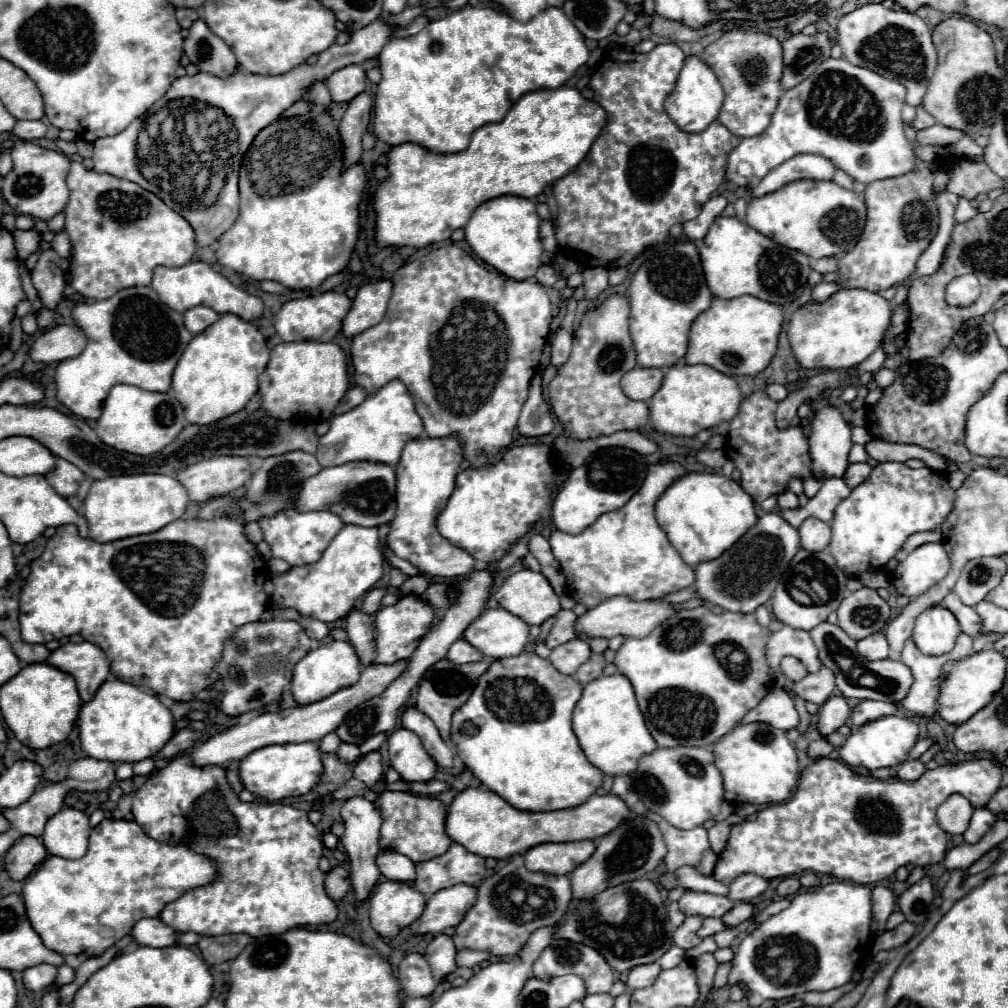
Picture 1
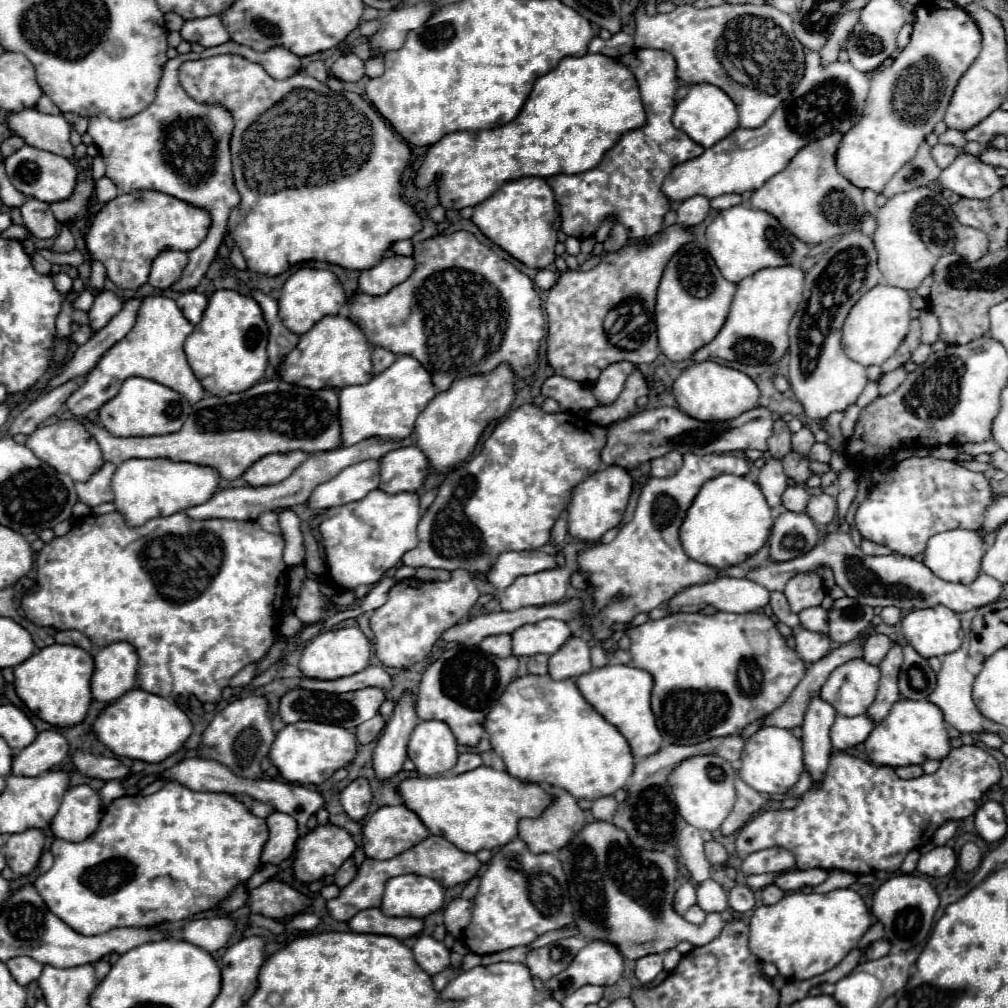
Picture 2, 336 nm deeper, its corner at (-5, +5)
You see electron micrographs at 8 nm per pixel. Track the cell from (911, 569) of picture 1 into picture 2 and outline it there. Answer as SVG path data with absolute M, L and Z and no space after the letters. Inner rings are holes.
M954 528L954 530L934 534L928 540L928 548L924 552L924 564L938 578L942 578L946 582L962 582L962 584L966 584L966 582L974 582L974 578L978 578L982 554L984 554L984 540L982 540L980 532Z

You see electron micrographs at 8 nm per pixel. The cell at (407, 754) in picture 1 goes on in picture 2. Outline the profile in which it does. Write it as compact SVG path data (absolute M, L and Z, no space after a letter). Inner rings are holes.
M420 722L410 736L408 758L424 776L446 774L456 764L458 742L444 722Z

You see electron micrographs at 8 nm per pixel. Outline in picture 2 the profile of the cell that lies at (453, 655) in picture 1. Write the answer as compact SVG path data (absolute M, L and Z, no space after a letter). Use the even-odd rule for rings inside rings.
M498 634L498 636L486 636L480 642L480 648L486 654L494 654L498 658L512 656L512 636L510 634Z

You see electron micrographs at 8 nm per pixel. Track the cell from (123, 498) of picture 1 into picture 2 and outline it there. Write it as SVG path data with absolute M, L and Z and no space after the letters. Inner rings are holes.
M130 458L112 476L114 504L124 514L128 526L140 526L156 516L170 516L212 498L218 488L218 472L212 466L174 462L168 458Z

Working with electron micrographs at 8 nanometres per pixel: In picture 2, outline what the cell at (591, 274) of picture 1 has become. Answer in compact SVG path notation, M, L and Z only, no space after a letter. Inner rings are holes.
M616 222L616 224L612 226L612 230L610 230L608 238L604 240L604 248L606 248L608 252L614 252L614 250L620 250L626 242L628 242L626 228L624 228L622 224L618 224L618 222Z

